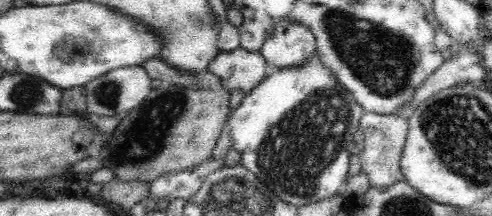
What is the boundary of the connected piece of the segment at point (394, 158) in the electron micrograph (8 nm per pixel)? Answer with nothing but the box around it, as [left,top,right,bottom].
[359,112,408,189]

